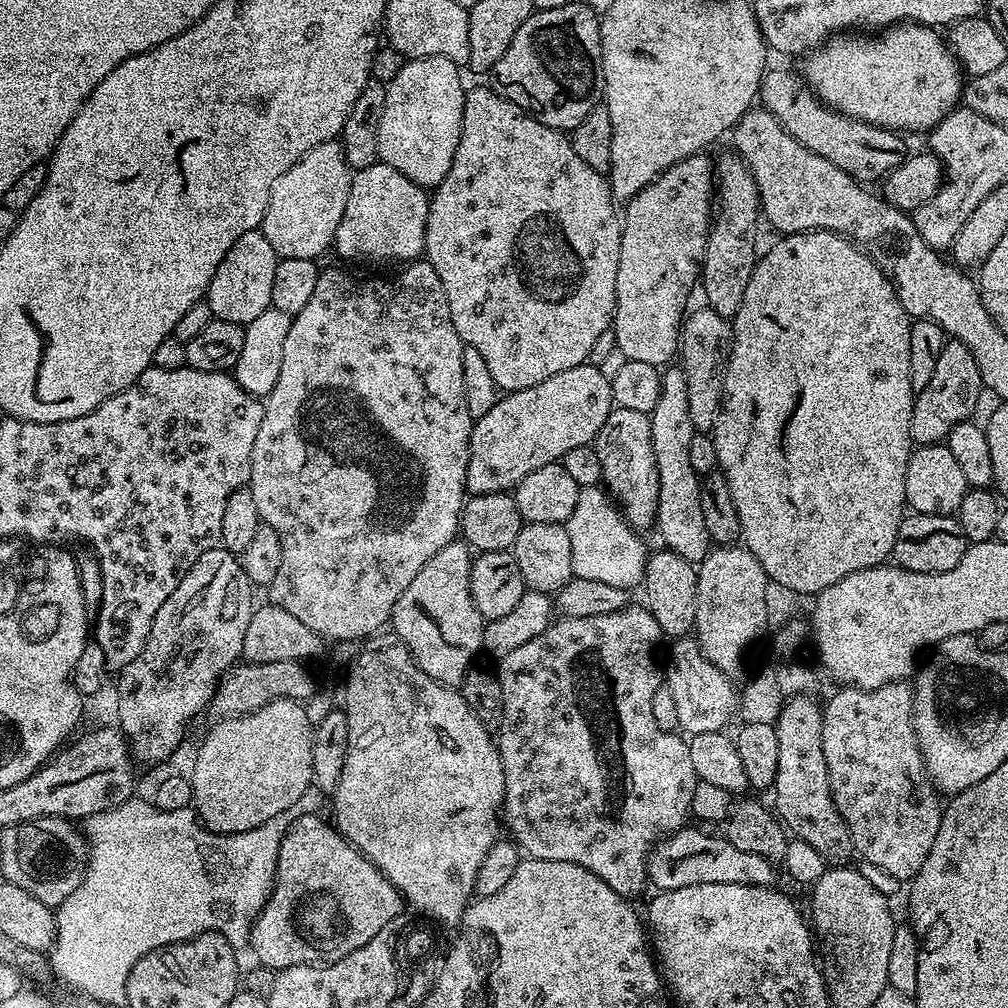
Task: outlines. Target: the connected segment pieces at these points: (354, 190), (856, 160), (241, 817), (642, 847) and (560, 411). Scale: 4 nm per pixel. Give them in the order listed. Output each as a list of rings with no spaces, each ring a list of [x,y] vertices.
[[[377,162],[359,169],[352,178],[350,194],[346,198],[346,210],[342,210],[342,222],[338,222],[334,252],[344,260],[373,260],[376,264],[383,260],[411,262],[421,259],[424,256],[429,199],[429,193],[425,189],[410,182],[406,174],[398,174],[394,166]]]
[[[773,67],[765,71],[764,81],[760,84],[759,103],[782,122],[782,126],[791,136],[816,154],[822,154],[838,170],[846,170],[861,182],[879,181],[904,161],[905,137],[891,128],[879,128],[853,116],[847,116],[828,107],[823,100],[805,83],[803,75],[787,72],[784,68]]]
[[[275,700],[245,716],[221,719],[204,736],[196,761],[192,764],[192,803],[201,825],[211,832],[238,834],[262,826],[269,818],[290,810],[312,782],[312,730],[314,720],[308,717],[303,703],[298,700]]]
[[[629,606],[614,614],[598,614],[598,618],[567,618],[557,619],[538,638],[530,638],[518,650],[506,654],[498,662],[498,675],[502,686],[502,718],[498,729],[498,747],[502,766],[504,767],[504,803],[502,820],[512,833],[511,839],[518,845],[521,853],[534,860],[550,862],[574,862],[574,866],[586,866],[590,874],[598,874],[610,890],[619,896],[633,898],[649,883],[648,855],[661,840],[674,832],[680,831],[689,823],[694,798],[694,786],[698,783],[694,774],[694,766],[690,763],[688,740],[676,732],[667,732],[654,722],[651,712],[654,690],[662,683],[662,664],[656,661],[656,643],[662,640],[658,622],[649,614],[647,607]]]
[[[592,362],[562,370],[562,374],[554,374],[554,378],[538,382],[538,386],[501,395],[495,406],[472,425],[465,489],[473,496],[495,492],[511,493],[516,484],[526,478],[526,474],[534,474],[534,470],[542,470],[542,466],[563,461],[565,454],[574,450],[574,446],[592,444],[613,407],[612,381],[606,374],[604,377],[603,370],[595,368]]]

